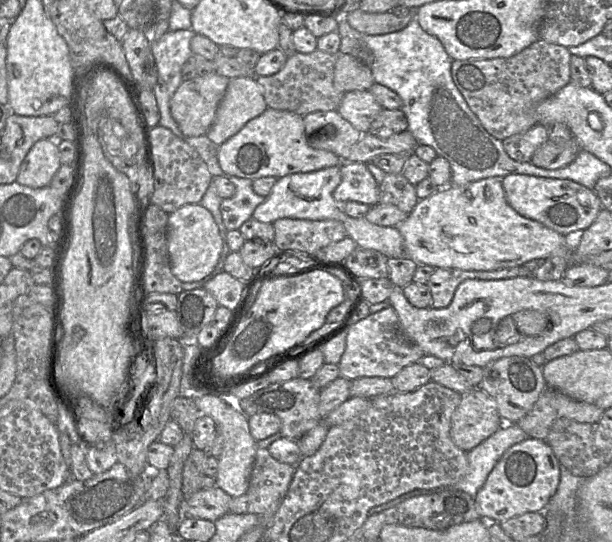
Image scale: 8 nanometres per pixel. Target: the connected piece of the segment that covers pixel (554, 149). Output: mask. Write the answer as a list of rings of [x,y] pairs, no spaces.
[[[573,137],[562,145],[548,140],[535,151],[530,162],[539,168],[555,170],[573,162],[580,150]]]

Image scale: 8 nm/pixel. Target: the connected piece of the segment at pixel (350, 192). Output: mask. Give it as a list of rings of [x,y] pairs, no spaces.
[[[343,162],[340,165],[341,182],[333,191],[338,204],[355,201],[373,207],[379,203],[379,185],[366,164]]]

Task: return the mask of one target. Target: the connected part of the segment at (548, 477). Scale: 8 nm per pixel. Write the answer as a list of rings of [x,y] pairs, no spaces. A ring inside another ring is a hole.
[[[527,438],[510,447],[497,462],[475,502],[482,520],[502,523],[528,512],[544,512],[560,481],[560,464],[545,440]]]

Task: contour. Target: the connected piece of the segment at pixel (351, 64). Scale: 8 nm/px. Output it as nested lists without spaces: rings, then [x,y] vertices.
[[[338,52],[334,65],[334,87],[341,93],[366,91],[374,83],[370,68],[352,55]]]

